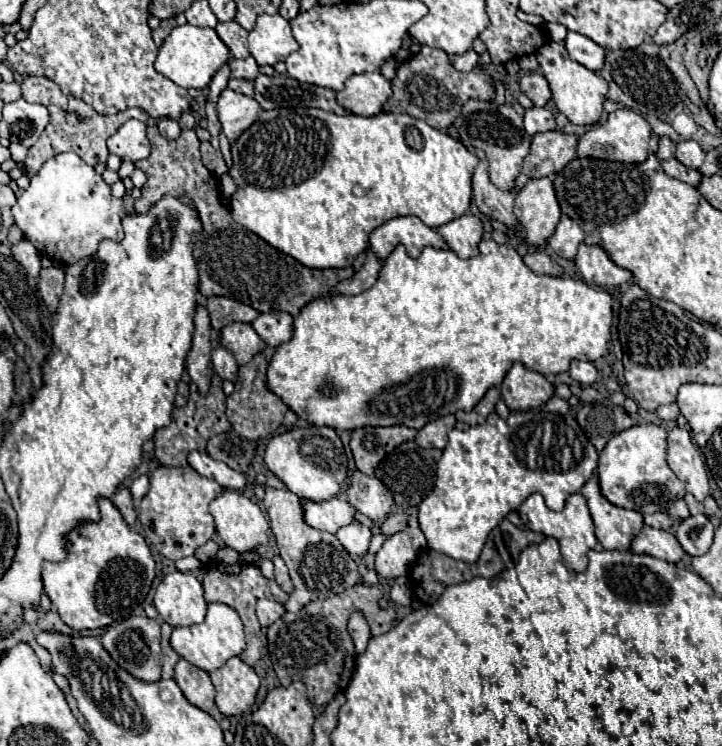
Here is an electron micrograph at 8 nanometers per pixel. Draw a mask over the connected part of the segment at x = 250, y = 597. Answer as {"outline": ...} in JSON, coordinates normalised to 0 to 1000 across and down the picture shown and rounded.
{"outline":[[[298,755],[292,757],[287,765],[284,765],[284,773],[281,773],[281,790],[284,790],[284,806],[287,808],[298,808],[298,806],[306,806],[306,808],[314,808],[317,814],[323,814],[331,827],[337,830],[337,838],[339,838],[339,854],[342,854],[342,867],[339,873],[331,878],[345,894],[350,894],[356,886],[361,882],[361,871],[364,869],[364,859],[361,859],[361,838],[356,832],[356,824],[353,824],[353,808],[356,803],[361,800],[370,800],[370,803],[378,803],[393,810],[400,798],[393,794],[381,780],[381,777],[367,776],[359,765],[359,760],[353,757],[339,757],[339,755],[328,755],[325,760],[312,760],[309,755]]]}

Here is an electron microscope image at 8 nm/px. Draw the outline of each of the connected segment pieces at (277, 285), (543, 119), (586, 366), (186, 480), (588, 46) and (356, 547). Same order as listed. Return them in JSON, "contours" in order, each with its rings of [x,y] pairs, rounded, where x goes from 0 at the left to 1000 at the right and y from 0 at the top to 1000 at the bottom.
{"contours":[[[[204,170],[204,184],[209,189],[209,208],[193,218],[190,227],[204,232],[204,243],[195,251],[198,264],[187,269],[190,286],[204,286],[215,269],[226,261],[262,261],[267,267],[267,277],[276,283],[281,296],[281,312],[270,328],[270,350],[276,361],[276,393],[284,398],[309,395],[328,401],[345,412],[353,412],[359,420],[370,417],[395,417],[406,425],[436,398],[456,393],[470,377],[492,369],[492,361],[428,361],[420,358],[406,345],[378,334],[361,318],[350,315],[339,304],[334,304],[317,286],[317,280],[306,272],[303,264],[303,243],[301,237],[278,218],[276,208],[276,186],[270,176],[253,176],[248,186],[229,186],[217,170]]],[[[755,143],[730,146],[724,162],[727,162],[727,176],[730,176],[733,181],[769,173],[769,157],[766,157],[766,151],[763,151],[760,146],[755,146]]],[[[794,481],[788,503],[791,503],[791,508],[796,508],[796,511],[802,511],[807,516],[819,516],[827,508],[827,495],[816,484],[799,484],[799,481]]],[[[220,626],[206,637],[209,653],[206,661],[195,669],[193,680],[193,701],[198,704],[201,717],[209,723],[212,733],[242,752],[287,728],[298,717],[298,701],[289,688],[289,674],[309,661],[309,653],[281,637],[276,637],[267,626]]],[[[788,42],[785,52],[783,52],[783,63],[788,68],[788,76],[799,84],[805,84],[813,92],[830,95],[835,90],[835,79],[838,79],[838,66],[830,63],[824,55],[819,55],[816,50]]],[[[489,701],[481,706],[472,706],[467,712],[467,723],[472,725],[472,731],[489,744],[489,747],[503,747],[511,736],[511,725],[514,725],[514,709],[500,704],[500,701]]]]}

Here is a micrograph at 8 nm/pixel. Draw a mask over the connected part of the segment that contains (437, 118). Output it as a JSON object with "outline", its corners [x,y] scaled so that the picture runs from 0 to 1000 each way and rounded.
{"outline":[[[583,63],[575,76],[566,76],[550,92],[550,106],[542,114],[544,130],[536,135],[533,149],[569,154],[608,176],[619,176],[619,170],[633,160],[639,143],[650,133],[680,135],[686,130],[686,117],[677,101],[666,98],[663,92],[655,92],[652,98],[639,98],[625,87],[622,74],[616,68],[600,63]]]}

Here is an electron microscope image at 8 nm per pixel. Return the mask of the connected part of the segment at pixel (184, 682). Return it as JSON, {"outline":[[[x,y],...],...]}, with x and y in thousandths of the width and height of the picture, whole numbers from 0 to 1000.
{"outline":[[[248,883],[242,894],[242,913],[265,945],[276,948],[284,956],[292,956],[298,948],[298,921],[284,899],[256,883]]]}

